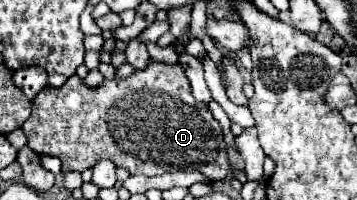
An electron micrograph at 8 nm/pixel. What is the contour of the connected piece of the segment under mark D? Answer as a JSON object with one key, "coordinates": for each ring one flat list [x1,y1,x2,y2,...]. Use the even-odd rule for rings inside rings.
{"coordinates":[[151,62,145,70,135,70,129,78,105,80,97,88,87,88,79,76,71,76,59,88,47,86,41,90,31,104,31,116,21,126,27,136,27,146,37,154,57,156,63,174,83,172,99,160,111,160,115,166,143,176,159,176,163,172,201,172,211,182,217,182,231,172,221,124,213,118,207,104,193,98,191,84,181,64],[163,96,169,98,169,104,163,102]]}

